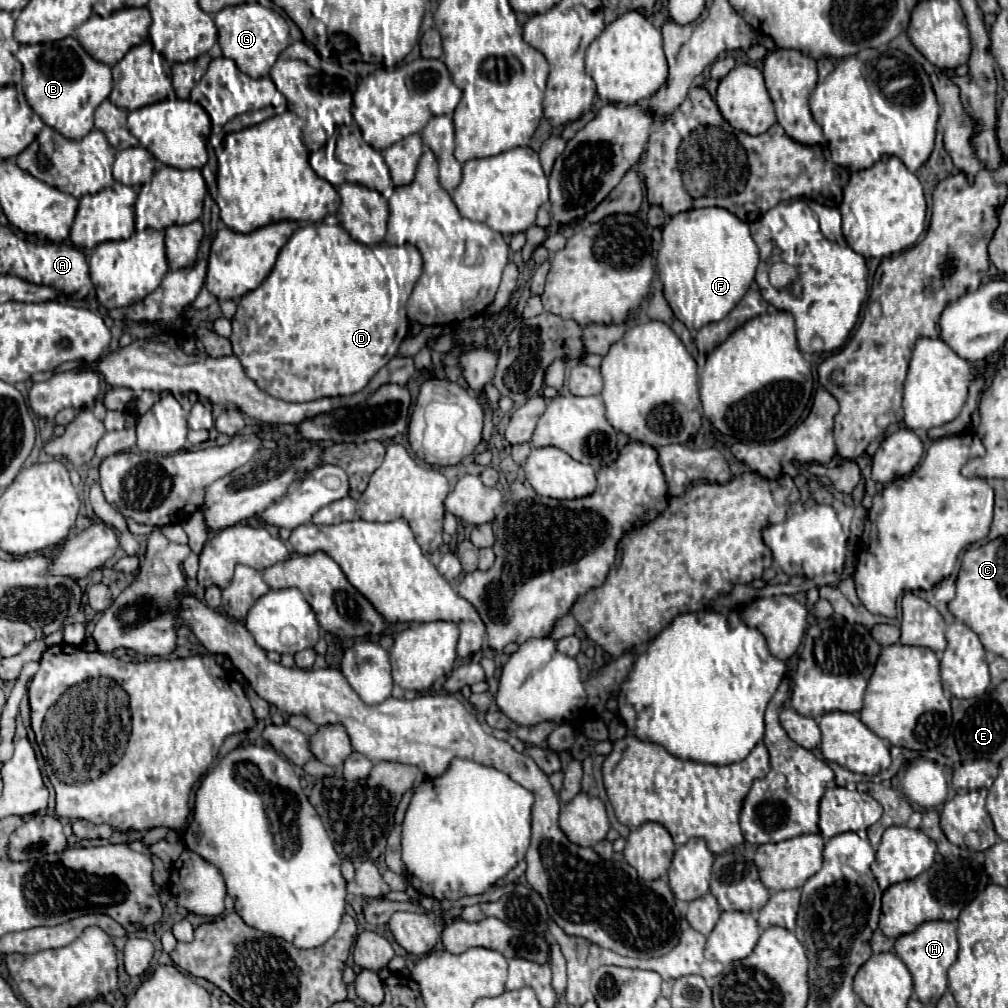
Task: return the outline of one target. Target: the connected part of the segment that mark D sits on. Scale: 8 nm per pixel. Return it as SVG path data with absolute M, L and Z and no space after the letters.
M316 222L316 224L302 226L292 234L288 244L280 250L278 260L276 260L272 272L268 274L268 278L256 290L252 290L250 294L244 294L240 298L238 310L232 318L232 336L230 336L234 354L242 362L246 374L256 382L256 386L260 386L260 390L264 390L266 394L270 394L274 398L286 400L286 402L312 402L312 400L320 400L320 398L328 398L328 396L356 394L372 380L372 376L382 366L386 366L396 356L402 340L408 336L408 318L404 318L406 316L404 306L406 306L406 300L412 294L412 288L414 288L416 280L420 278L420 274L422 274L422 256L420 256L416 246L411 244L402 246L380 244L380 246L370 248L370 246L365 246L350 238L350 234L340 224L330 226L324 222Z

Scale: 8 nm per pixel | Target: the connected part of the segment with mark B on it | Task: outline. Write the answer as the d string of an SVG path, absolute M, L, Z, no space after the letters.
M74 38L48 44L24 44L16 52L24 66L24 94L46 126L70 140L82 140L94 128L94 110L112 90L110 66L94 60Z

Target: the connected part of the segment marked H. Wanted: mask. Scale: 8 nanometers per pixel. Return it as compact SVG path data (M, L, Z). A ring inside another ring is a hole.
M924 922L920 924L912 934L904 934L896 940L894 952L900 956L900 960L906 964L906 968L912 974L914 980L914 992L918 994L920 1002L934 1006L940 996L948 988L948 968L956 962L958 954L958 936L956 926L952 922Z

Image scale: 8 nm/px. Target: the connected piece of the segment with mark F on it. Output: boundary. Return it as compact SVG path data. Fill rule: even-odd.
M696 208L676 214L664 225L656 268L674 316L688 330L698 330L726 318L746 294L758 268L758 246L750 236L748 224L728 210Z

